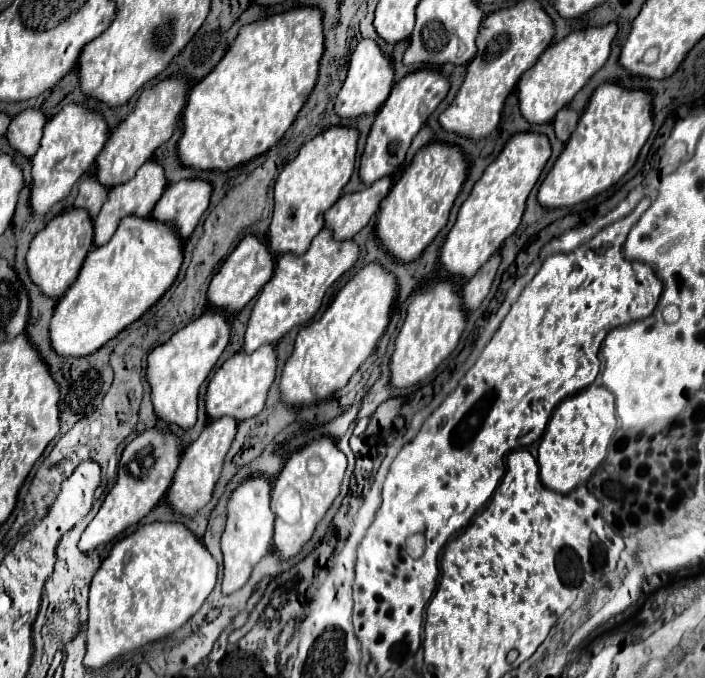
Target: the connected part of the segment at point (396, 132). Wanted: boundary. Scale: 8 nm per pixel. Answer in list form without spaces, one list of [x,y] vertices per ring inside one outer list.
[[[423,68],[417,72],[411,72],[393,86],[389,100],[379,110],[379,114],[371,126],[365,150],[361,154],[359,176],[367,186],[371,186],[373,182],[377,182],[383,176],[391,176],[393,172],[397,172],[403,166],[407,148],[411,146],[413,138],[417,136],[421,126],[427,122],[427,118],[443,102],[447,92],[449,92],[449,80],[439,70],[433,70],[433,68]]]

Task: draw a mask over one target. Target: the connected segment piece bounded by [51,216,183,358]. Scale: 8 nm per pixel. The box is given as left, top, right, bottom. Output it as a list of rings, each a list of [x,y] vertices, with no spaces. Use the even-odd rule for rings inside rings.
[[[125,216],[113,238],[99,248],[93,248],[83,262],[83,268],[65,296],[57,302],[51,318],[51,344],[59,356],[89,356],[113,340],[119,332],[139,320],[177,280],[183,262],[183,242],[169,224],[157,224],[153,218]]]

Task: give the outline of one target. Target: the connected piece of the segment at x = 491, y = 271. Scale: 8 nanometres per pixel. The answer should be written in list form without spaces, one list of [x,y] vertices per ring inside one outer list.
[[[493,254],[485,262],[485,266],[463,286],[463,304],[467,310],[477,310],[479,304],[483,302],[483,298],[489,294],[489,288],[495,280],[499,264],[501,264],[501,256]]]

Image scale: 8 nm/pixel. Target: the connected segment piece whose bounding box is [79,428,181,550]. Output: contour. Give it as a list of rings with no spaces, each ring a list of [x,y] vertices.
[[[147,428],[135,440],[131,440],[125,446],[123,456],[119,460],[117,482],[105,496],[99,514],[85,528],[79,540],[79,548],[93,550],[101,544],[107,544],[127,526],[133,526],[141,518],[145,518],[165,498],[179,462],[181,462],[181,442],[171,432],[163,432],[159,428]]]

